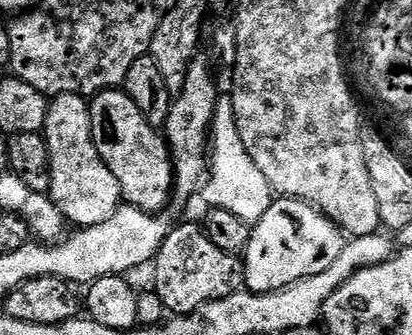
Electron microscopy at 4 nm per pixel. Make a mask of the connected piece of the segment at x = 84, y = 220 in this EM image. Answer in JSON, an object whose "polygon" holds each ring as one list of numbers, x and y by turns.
{"polygon":[[63,95,54,98,49,104,46,115,44,137,50,153,51,177,48,196,64,215,64,220,76,228,87,228,105,223,122,204,120,183,113,176,113,171,105,166,101,155,97,153,92,137,92,115,90,104,84,97]]}

